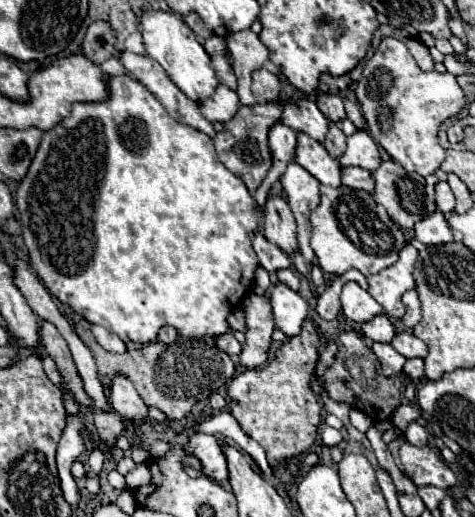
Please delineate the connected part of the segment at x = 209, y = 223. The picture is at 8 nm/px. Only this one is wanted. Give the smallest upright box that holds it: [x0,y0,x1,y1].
[16,75,262,343]

